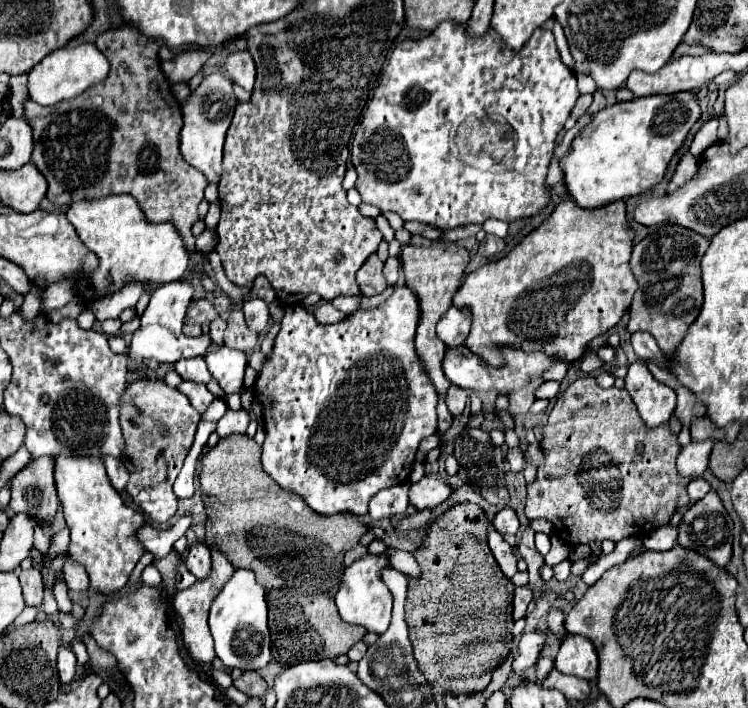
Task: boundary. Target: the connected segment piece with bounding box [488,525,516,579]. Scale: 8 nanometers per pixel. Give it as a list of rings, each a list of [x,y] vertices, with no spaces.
[[[490,525],[488,529],[488,545],[496,557],[496,563],[500,565],[502,573],[510,579],[514,573],[516,573],[516,557],[514,557],[514,551],[512,547],[502,539],[502,535]]]

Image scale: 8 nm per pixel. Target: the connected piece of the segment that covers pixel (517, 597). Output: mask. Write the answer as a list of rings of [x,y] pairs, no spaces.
[[[516,587],[514,591],[514,601],[512,601],[512,617],[514,619],[522,619],[526,615],[526,609],[528,605],[532,603],[534,599],[534,593],[530,591],[530,587]]]

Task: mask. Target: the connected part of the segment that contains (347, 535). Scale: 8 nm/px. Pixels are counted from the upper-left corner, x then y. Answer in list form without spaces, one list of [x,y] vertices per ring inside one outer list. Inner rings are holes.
[[[232,435],[218,441],[214,449],[200,457],[202,473],[200,487],[206,503],[206,545],[220,547],[232,565],[250,567],[256,573],[258,583],[266,587],[266,601],[270,611],[270,631],[272,631],[272,655],[284,665],[292,667],[310,659],[334,659],[346,655],[350,647],[366,635],[364,627],[350,625],[340,619],[334,605],[334,591],[340,585],[344,573],[342,557],[350,547],[356,547],[360,537],[370,529],[352,513],[338,513],[332,517],[320,517],[312,513],[308,505],[294,493],[284,493],[260,465],[260,445],[248,435]]]

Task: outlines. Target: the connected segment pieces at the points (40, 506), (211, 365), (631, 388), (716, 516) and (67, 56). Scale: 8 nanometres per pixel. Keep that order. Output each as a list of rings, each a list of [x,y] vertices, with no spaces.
[[[38,457],[30,461],[16,477],[10,481],[12,511],[32,513],[40,523],[54,519],[60,505],[54,485],[54,459]]]
[[[226,345],[206,353],[206,363],[212,377],[224,391],[224,397],[232,393],[240,393],[244,389],[242,377],[246,369],[246,353],[238,353],[236,349],[228,349]]]
[[[644,361],[628,365],[624,383],[648,427],[656,427],[670,419],[676,407],[676,393],[668,385],[658,383]]]
[[[710,489],[710,493],[692,503],[688,507],[688,511],[684,513],[684,519],[682,523],[678,525],[680,533],[678,533],[678,543],[686,549],[692,549],[696,553],[702,553],[706,555],[708,559],[712,559],[718,567],[726,567],[732,559],[732,519],[728,515],[728,511],[724,509],[718,493],[714,489]]]
[[[84,43],[76,49],[58,49],[46,55],[28,73],[28,97],[40,105],[56,105],[64,99],[78,97],[90,85],[100,83],[108,75],[108,61],[92,43]]]

